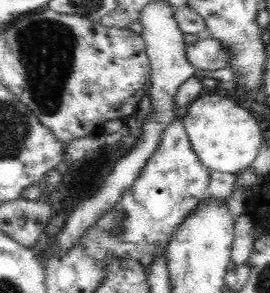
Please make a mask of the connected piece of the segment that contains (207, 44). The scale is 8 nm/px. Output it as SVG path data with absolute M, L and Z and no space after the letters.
M213 37L197 39L188 45L186 57L197 70L221 70L229 64L229 53Z

